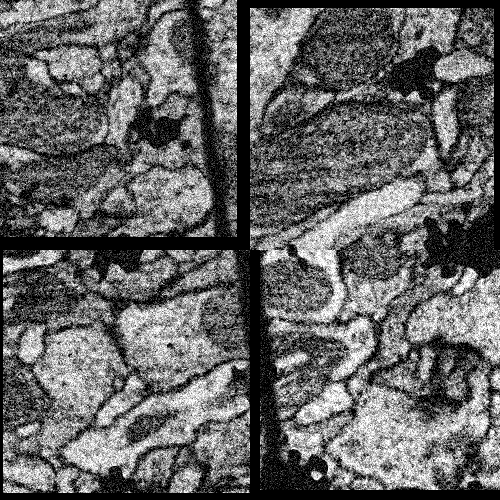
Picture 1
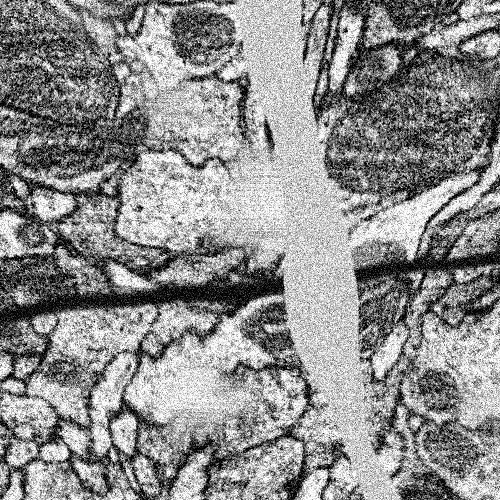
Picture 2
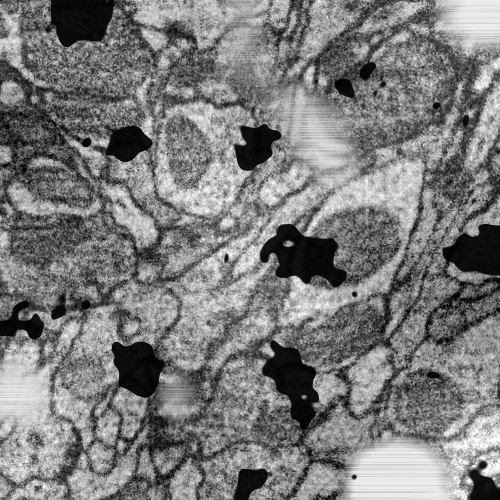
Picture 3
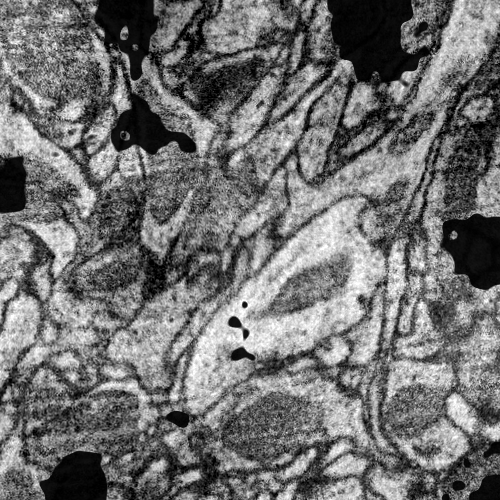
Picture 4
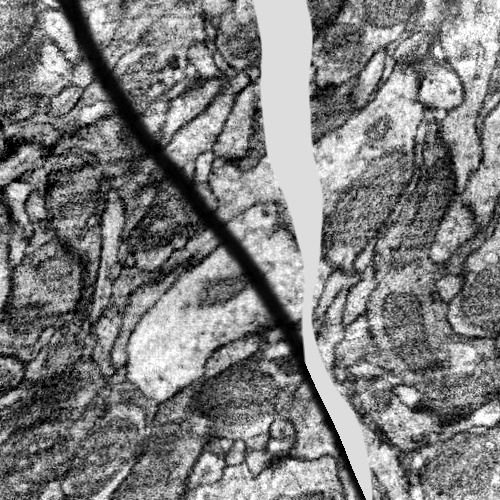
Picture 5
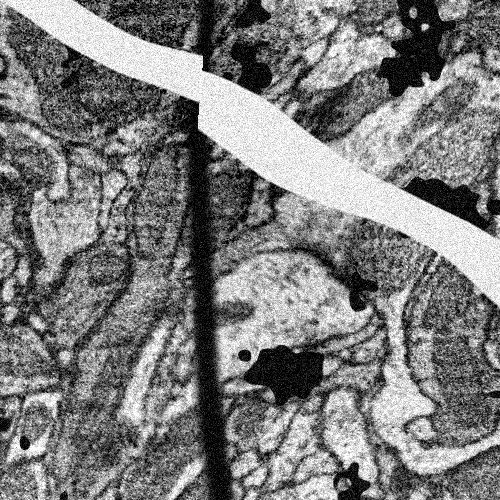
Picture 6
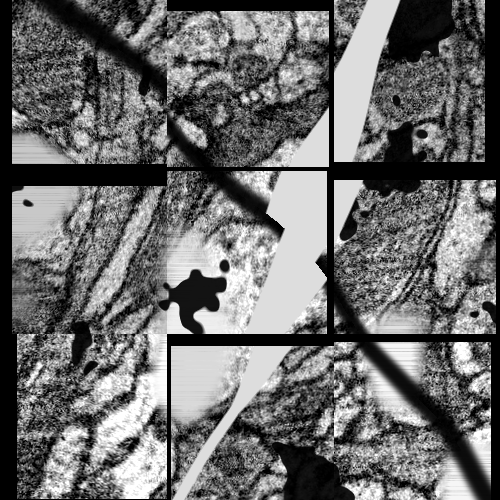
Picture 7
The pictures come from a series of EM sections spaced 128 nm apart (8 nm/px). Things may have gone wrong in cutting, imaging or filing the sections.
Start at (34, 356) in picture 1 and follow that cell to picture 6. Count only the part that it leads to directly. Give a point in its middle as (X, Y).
(24, 492)

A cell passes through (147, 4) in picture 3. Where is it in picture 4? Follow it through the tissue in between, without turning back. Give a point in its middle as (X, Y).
(164, 21)

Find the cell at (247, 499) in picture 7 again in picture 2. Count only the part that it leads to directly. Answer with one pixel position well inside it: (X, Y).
(168, 450)

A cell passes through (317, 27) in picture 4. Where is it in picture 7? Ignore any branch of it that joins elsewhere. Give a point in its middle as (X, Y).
(248, 65)

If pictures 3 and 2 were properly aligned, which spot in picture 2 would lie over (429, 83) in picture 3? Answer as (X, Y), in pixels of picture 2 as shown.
(446, 130)

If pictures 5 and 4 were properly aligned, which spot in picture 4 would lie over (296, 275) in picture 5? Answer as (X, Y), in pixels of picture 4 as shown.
(356, 278)

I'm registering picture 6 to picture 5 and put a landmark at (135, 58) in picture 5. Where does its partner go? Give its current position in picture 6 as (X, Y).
(279, 10)

